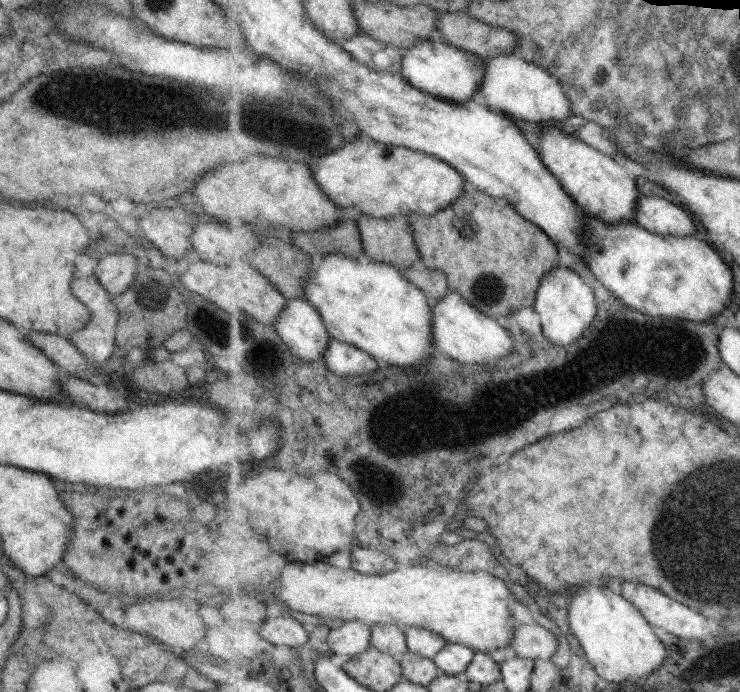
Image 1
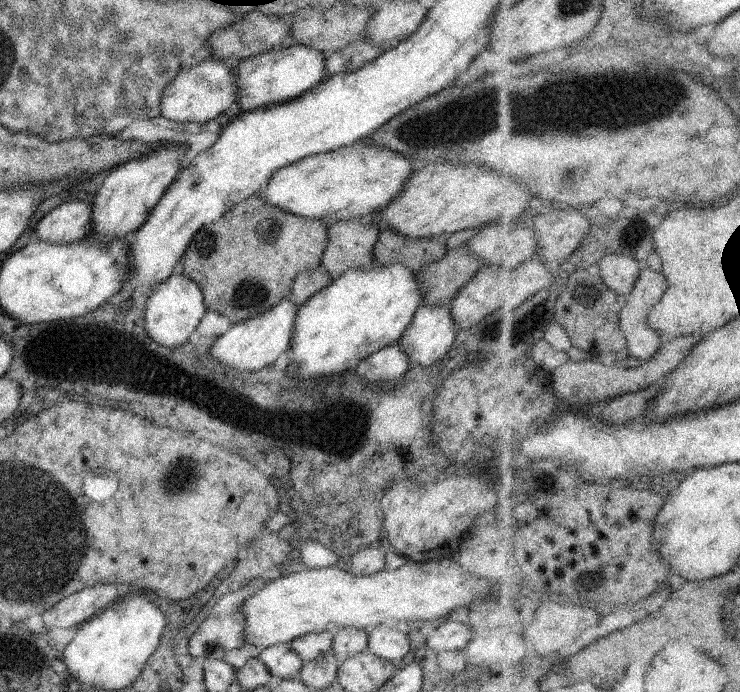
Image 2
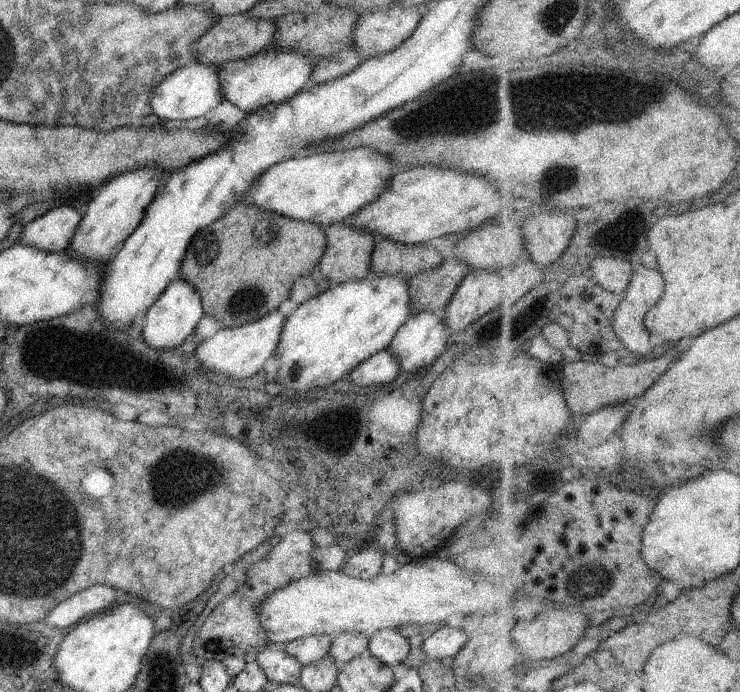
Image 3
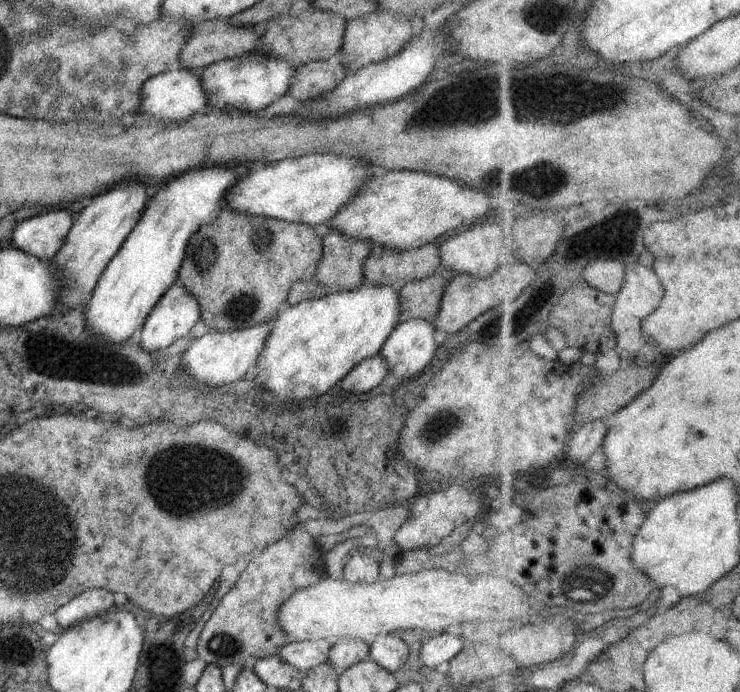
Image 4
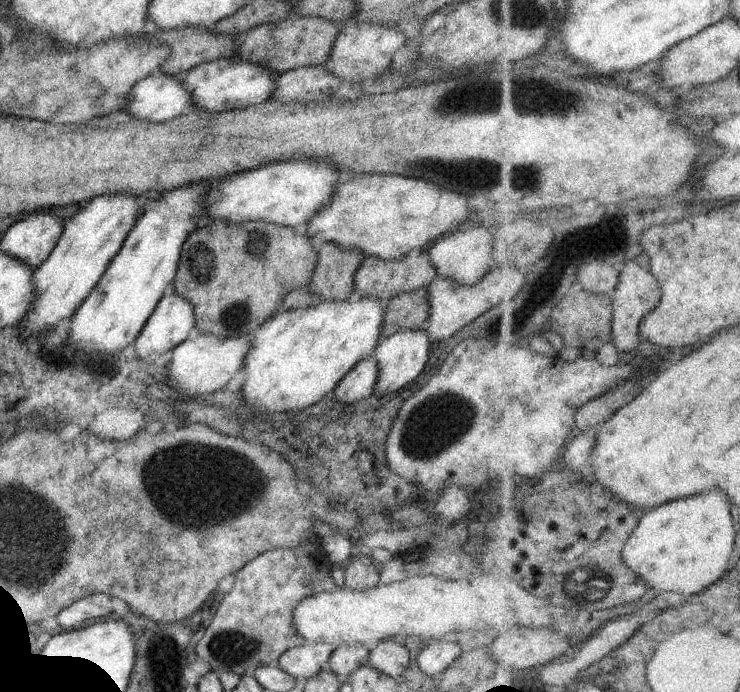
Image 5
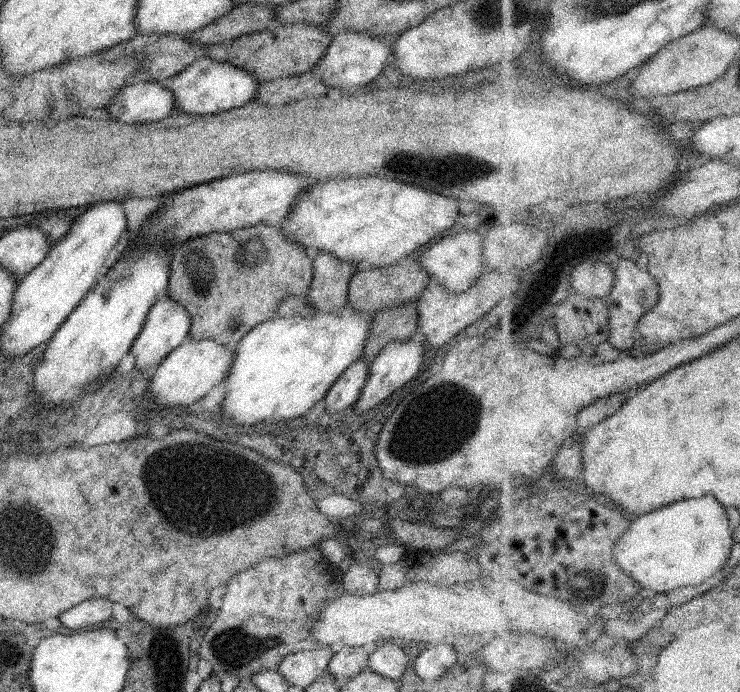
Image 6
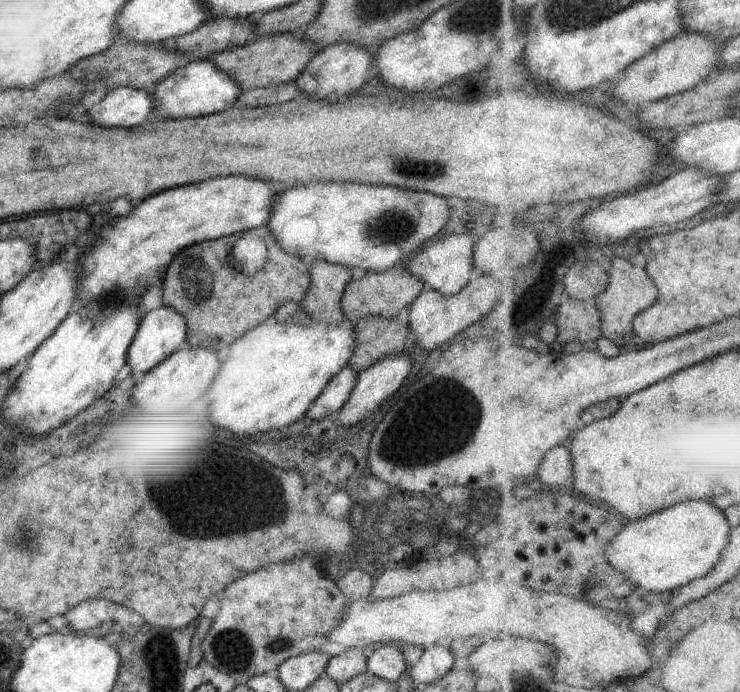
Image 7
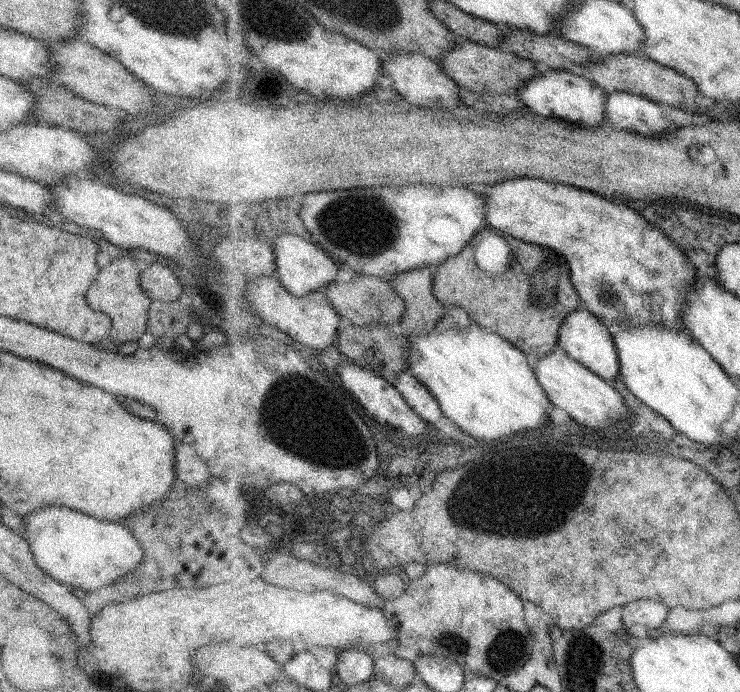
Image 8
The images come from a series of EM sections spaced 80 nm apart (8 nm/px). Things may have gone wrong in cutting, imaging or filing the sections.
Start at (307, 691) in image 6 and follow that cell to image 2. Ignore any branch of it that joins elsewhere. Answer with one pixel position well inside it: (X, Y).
(320, 673)

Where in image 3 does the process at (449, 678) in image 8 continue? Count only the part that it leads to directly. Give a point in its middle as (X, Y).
(306, 650)

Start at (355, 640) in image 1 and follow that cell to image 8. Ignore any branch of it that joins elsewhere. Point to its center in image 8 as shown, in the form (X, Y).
(353, 667)

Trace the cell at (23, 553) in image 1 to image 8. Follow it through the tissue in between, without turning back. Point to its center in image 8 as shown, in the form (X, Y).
(86, 554)

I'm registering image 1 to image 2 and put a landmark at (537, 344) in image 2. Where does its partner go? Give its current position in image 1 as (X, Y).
(202, 344)

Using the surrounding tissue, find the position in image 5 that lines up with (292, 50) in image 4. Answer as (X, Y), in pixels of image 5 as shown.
(292, 50)

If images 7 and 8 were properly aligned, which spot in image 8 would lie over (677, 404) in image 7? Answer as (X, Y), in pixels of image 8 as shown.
(62, 404)

